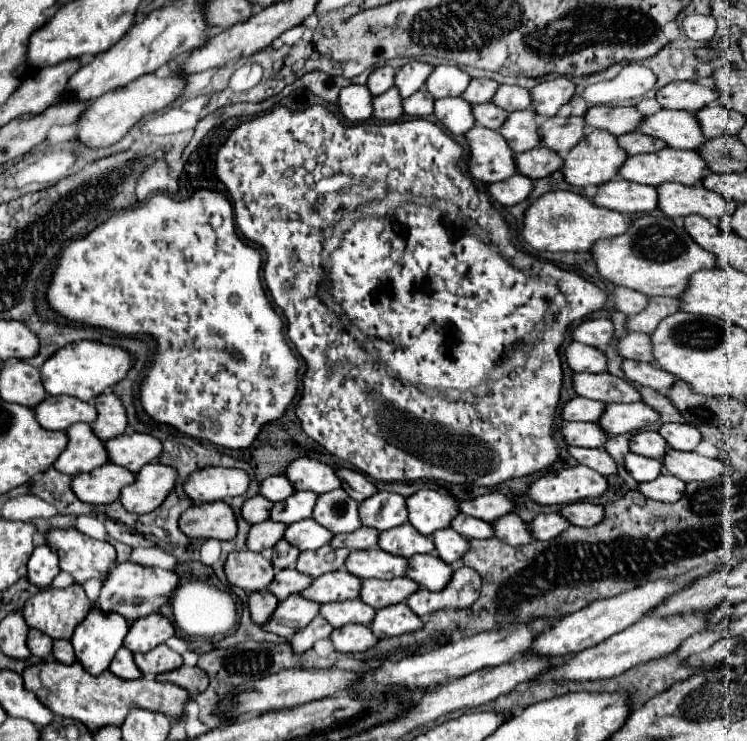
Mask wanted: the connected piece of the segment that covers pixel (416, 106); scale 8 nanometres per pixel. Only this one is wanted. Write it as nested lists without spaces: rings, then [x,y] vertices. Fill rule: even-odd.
[[[417,91],[411,97],[403,99],[403,113],[409,117],[427,117],[433,113],[433,97],[425,91]]]

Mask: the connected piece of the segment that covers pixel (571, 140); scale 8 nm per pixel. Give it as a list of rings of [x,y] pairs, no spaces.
[[[549,117],[539,127],[541,145],[565,155],[585,137],[585,121],[581,117]]]

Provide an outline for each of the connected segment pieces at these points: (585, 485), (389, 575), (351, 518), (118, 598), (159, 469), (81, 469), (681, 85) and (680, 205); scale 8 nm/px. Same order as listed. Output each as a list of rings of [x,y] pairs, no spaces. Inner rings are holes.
[[[575,465],[557,473],[547,473],[533,481],[527,497],[537,505],[567,505],[581,499],[599,497],[607,489],[607,479],[597,471]]]
[[[369,549],[369,551],[351,551],[345,559],[345,569],[359,577],[359,579],[393,579],[405,575],[407,561],[395,555],[389,555],[381,549]]]
[[[333,489],[329,493],[323,493],[317,497],[317,503],[313,507],[313,519],[329,529],[333,535],[337,533],[353,533],[361,527],[359,515],[357,515],[357,501],[351,499],[343,489]]]
[[[121,563],[115,565],[109,575],[103,581],[99,599],[95,601],[95,607],[103,613],[119,613],[121,617],[125,617],[129,623],[155,613],[161,605],[165,605],[171,597],[171,593],[175,591],[179,583],[179,577],[173,571],[167,569],[153,569],[153,567],[141,567],[135,563]]]
[[[161,463],[145,465],[137,475],[135,483],[123,487],[119,503],[137,515],[155,511],[175,485],[175,469]]]
[[[75,423],[67,431],[67,447],[57,457],[53,467],[65,475],[79,475],[89,473],[89,469],[97,469],[107,463],[103,441],[97,439],[91,431],[91,425],[87,423]]]
[[[675,81],[657,91],[655,99],[663,109],[683,109],[697,113],[709,103],[717,103],[717,91],[713,87],[701,87],[693,81]]]
[[[661,183],[657,187],[657,207],[667,217],[687,217],[701,215],[713,223],[719,223],[725,213],[729,213],[727,201],[707,191],[701,185],[681,185],[681,183]]]

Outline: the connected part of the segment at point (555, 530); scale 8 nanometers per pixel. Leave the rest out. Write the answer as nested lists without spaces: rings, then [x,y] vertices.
[[[539,513],[533,517],[531,523],[527,523],[527,527],[535,541],[549,541],[561,535],[561,531],[569,527],[569,523],[559,513]]]

